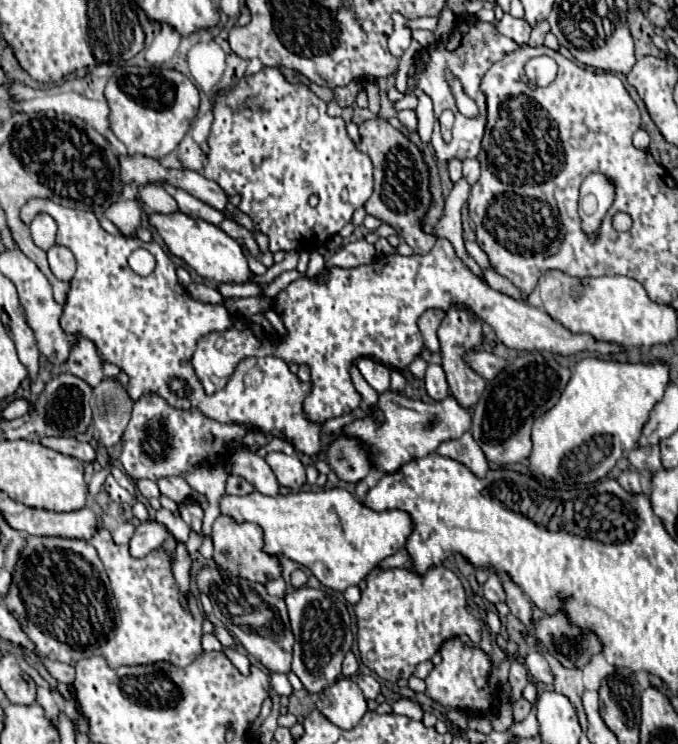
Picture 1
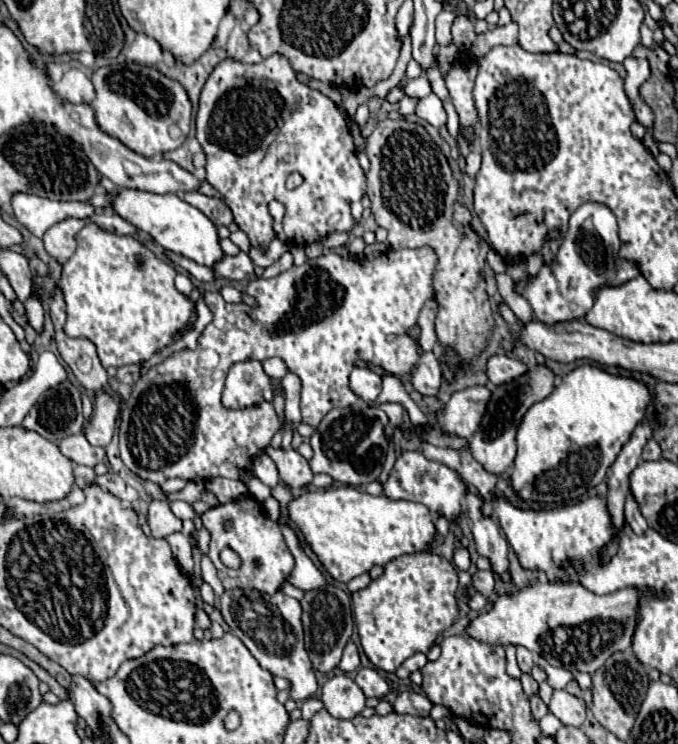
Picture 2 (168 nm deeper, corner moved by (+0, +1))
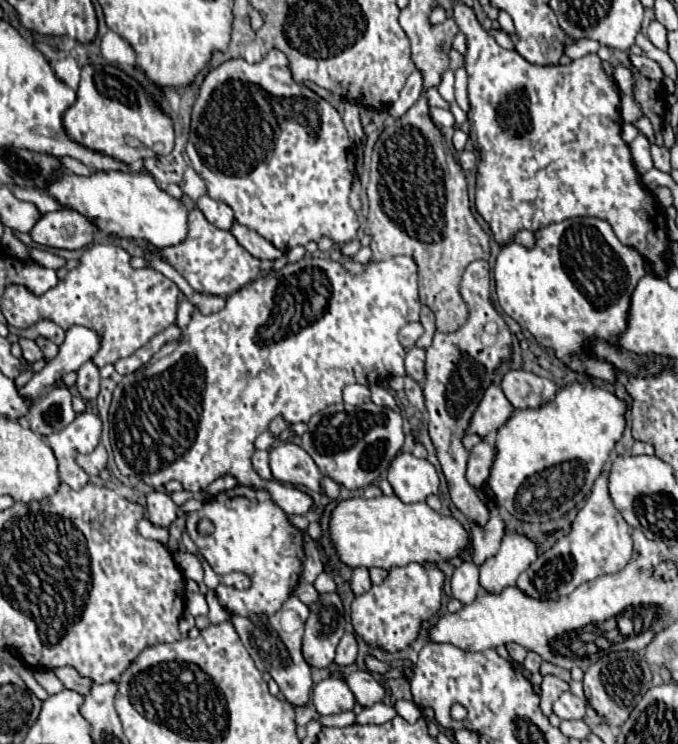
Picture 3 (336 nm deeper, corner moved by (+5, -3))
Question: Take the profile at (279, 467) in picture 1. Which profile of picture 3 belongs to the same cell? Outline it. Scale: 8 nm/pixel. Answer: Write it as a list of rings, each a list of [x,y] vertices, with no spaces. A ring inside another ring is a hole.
[[[286,441],[270,449],[270,469],[274,479],[292,485],[304,485],[310,491],[324,493],[320,487],[320,471],[312,457],[296,443]]]

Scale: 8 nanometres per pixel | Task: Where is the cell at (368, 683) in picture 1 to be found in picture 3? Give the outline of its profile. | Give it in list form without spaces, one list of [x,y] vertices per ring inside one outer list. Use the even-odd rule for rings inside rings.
[[[356,671],[348,675],[346,683],[362,707],[372,707],[384,699],[384,687],[368,671]]]

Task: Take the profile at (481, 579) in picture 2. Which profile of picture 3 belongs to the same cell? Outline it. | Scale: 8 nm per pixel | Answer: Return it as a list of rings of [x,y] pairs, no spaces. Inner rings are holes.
[[[462,561],[462,565],[458,565],[450,577],[450,587],[452,587],[452,595],[458,601],[462,603],[474,601],[476,593],[480,591],[478,567],[472,561]]]

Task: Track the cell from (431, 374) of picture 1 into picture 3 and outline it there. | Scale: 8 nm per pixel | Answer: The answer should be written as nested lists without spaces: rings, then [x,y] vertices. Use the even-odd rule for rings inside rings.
[[[410,347],[406,353],[406,375],[414,381],[424,381],[424,351],[420,347]]]

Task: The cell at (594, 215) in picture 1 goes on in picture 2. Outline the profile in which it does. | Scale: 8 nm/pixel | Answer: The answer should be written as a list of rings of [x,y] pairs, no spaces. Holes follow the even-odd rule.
[[[593,201],[583,203],[569,219],[569,231],[559,247],[555,265],[543,265],[539,275],[525,283],[525,261],[515,261],[507,265],[507,273],[515,281],[515,291],[521,293],[533,307],[533,313],[539,321],[559,323],[569,319],[581,319],[593,305],[599,287],[621,285],[639,275],[637,265],[617,257],[619,237],[617,237],[617,219],[607,209]]]

